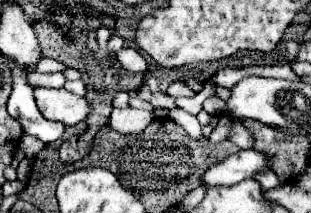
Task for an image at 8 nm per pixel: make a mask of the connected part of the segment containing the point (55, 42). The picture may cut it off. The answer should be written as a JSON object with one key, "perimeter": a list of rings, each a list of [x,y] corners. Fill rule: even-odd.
{"perimeter":[[[50,21],[34,23],[34,31],[36,31],[38,43],[42,47],[42,57],[52,57],[52,59],[64,63],[66,67],[78,69],[82,73],[82,83],[86,85],[86,97],[88,97],[88,101],[92,101],[92,113],[86,117],[88,129],[82,135],[76,135],[76,137],[72,137],[72,139],[68,139],[68,141],[64,141],[60,145],[60,159],[64,163],[78,161],[78,159],[82,159],[88,153],[94,135],[104,125],[108,125],[108,117],[110,117],[110,111],[112,111],[114,95],[118,91],[136,91],[136,89],[140,89],[144,85],[146,77],[144,77],[144,73],[130,73],[130,71],[126,71],[120,65],[120,61],[116,59],[114,53],[100,49],[98,41],[96,41],[96,33],[80,33],[80,31],[74,31],[74,29],[62,31],[58,25],[54,25]]]}

